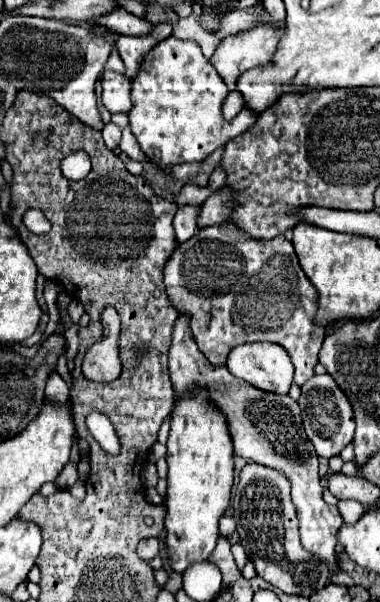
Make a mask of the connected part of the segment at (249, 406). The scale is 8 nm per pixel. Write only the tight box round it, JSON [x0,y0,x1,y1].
[168,315,342,575]

